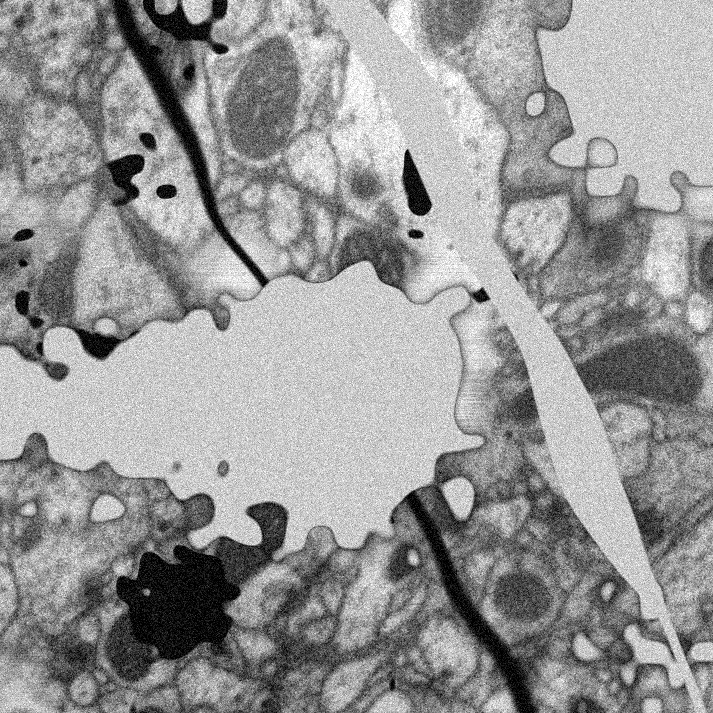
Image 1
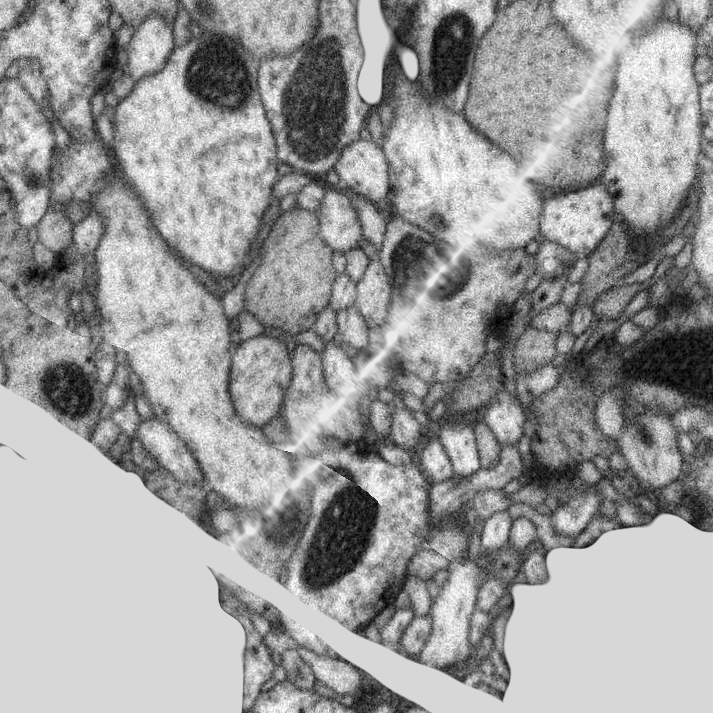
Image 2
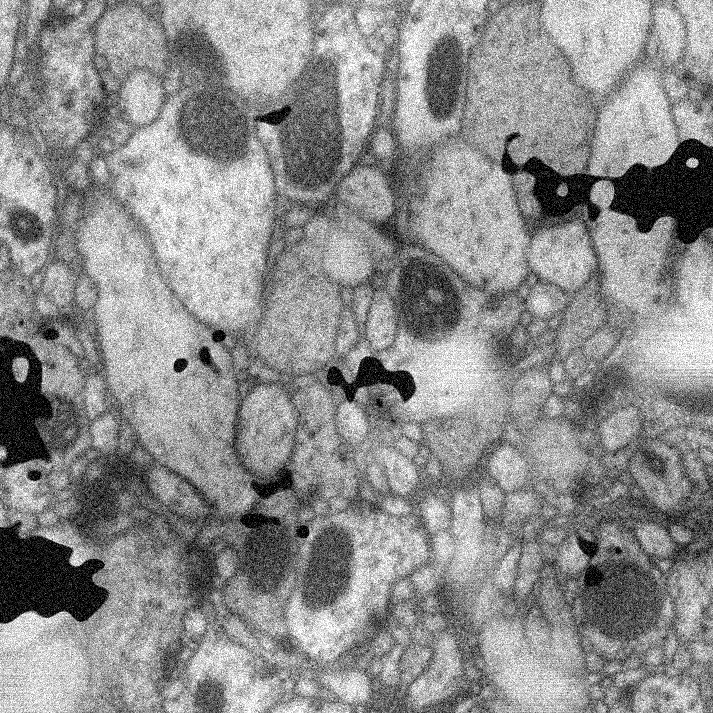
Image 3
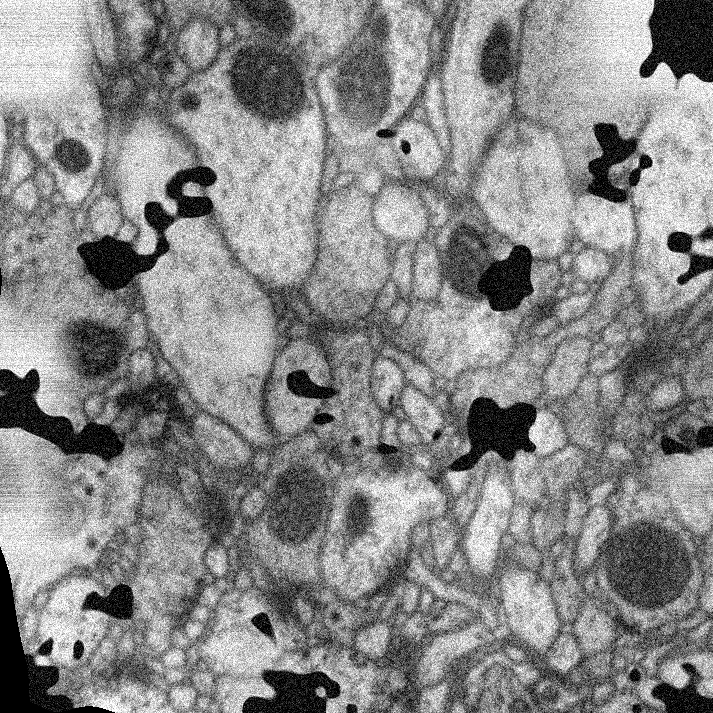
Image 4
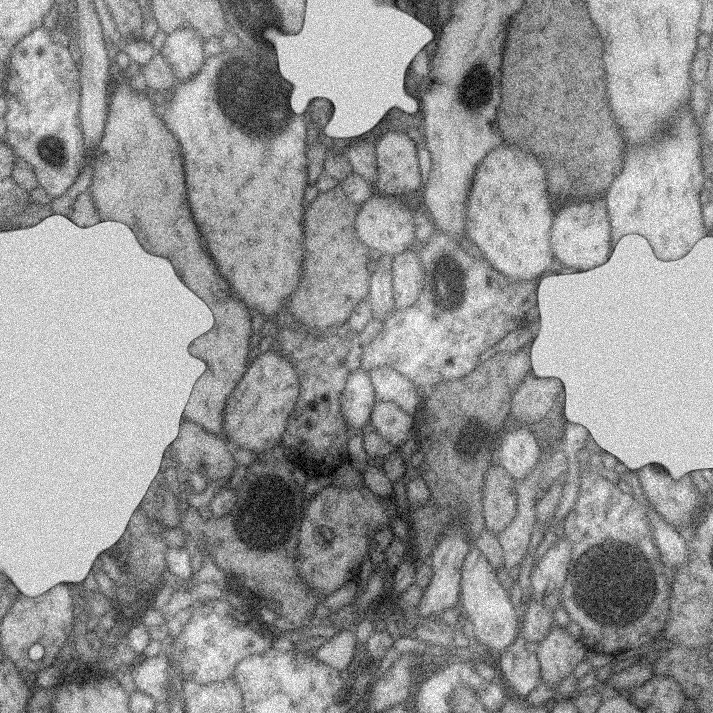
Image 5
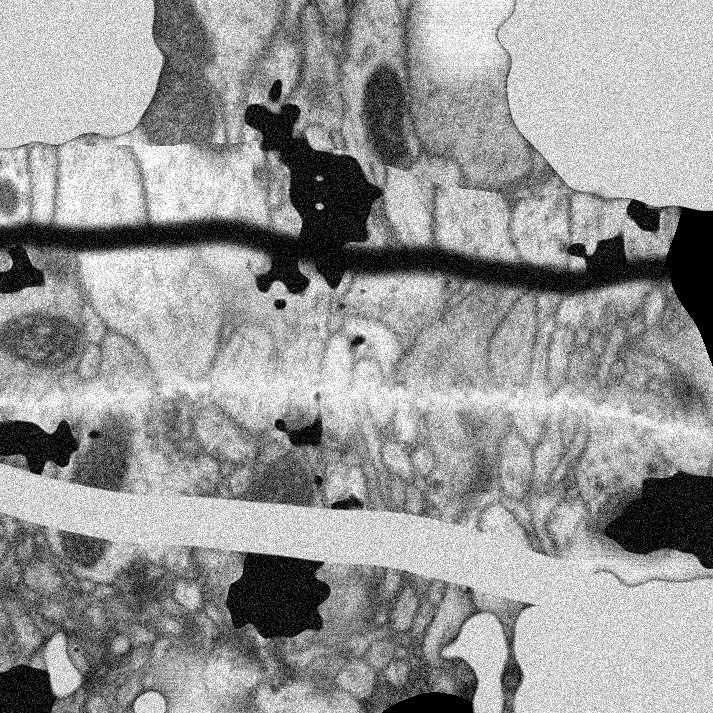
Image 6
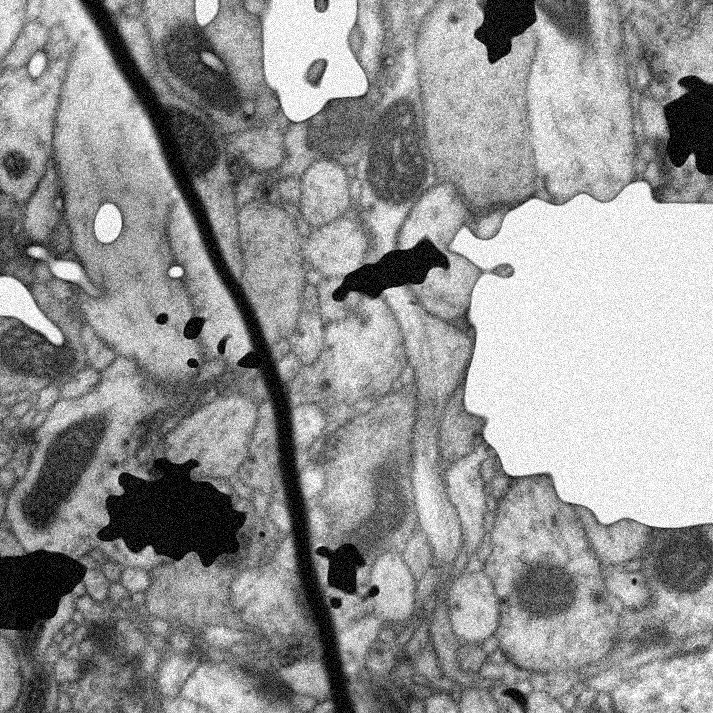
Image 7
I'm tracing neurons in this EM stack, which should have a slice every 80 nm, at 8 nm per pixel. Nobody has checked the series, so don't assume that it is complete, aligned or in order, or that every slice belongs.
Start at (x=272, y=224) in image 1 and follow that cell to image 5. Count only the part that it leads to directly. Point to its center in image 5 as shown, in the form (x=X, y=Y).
(x=385, y=224)

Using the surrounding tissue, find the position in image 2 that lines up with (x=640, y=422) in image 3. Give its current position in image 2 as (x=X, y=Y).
(x=638, y=399)

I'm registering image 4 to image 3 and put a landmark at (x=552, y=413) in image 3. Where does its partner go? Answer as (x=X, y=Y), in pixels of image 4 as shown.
(x=588, y=375)

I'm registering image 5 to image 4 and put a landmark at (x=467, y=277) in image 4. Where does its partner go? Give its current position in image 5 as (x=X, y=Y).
(x=443, y=289)

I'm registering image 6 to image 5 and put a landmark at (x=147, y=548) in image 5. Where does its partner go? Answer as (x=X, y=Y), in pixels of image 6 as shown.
(x=158, y=585)

